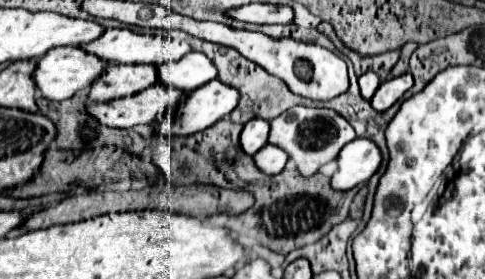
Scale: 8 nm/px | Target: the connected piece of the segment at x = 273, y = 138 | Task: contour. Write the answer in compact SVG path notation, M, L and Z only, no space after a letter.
M291 107L283 115L269 121L269 143L281 147L301 177L311 177L321 165L333 161L339 151L355 139L355 131L337 115L333 109L313 109L313 107Z

